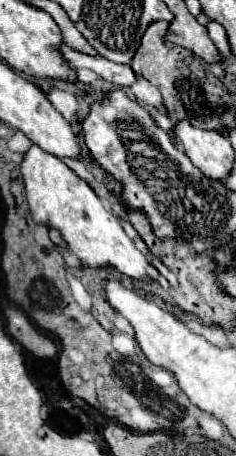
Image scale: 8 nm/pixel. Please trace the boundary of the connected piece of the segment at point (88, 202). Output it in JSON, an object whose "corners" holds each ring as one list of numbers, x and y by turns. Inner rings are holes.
{"corners":[[33,144,21,162,21,172,33,220,37,224,45,224,47,228,55,228,83,266,113,268,131,280,151,282,147,266,153,266,155,258,135,246,135,242,125,234,121,220,105,210,95,192,59,158]]}

